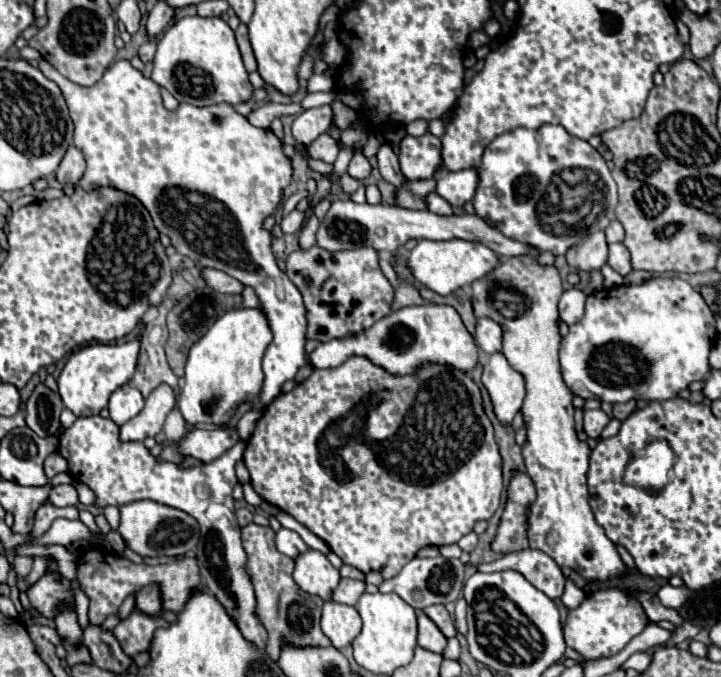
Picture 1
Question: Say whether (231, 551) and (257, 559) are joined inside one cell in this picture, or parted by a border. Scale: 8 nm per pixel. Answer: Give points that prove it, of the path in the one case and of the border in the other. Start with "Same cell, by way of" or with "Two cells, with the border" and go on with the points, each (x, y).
Two cells, with the border (241, 528), (242, 545), (247, 555), (247, 570), (256, 594), (256, 613), (268, 632), (268, 638)

